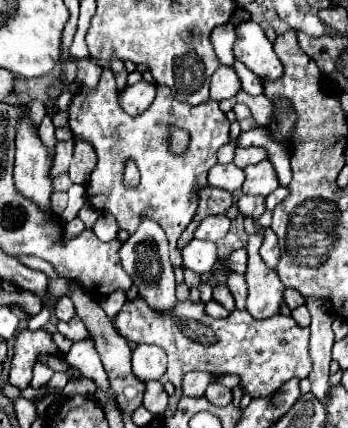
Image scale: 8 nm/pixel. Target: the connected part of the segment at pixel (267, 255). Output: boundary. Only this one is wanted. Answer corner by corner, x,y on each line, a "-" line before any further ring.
265,229
265,239
263,239
263,245
261,245
259,253
271,269
277,267
277,263
279,263
279,245
277,245
277,235
273,233
273,229

